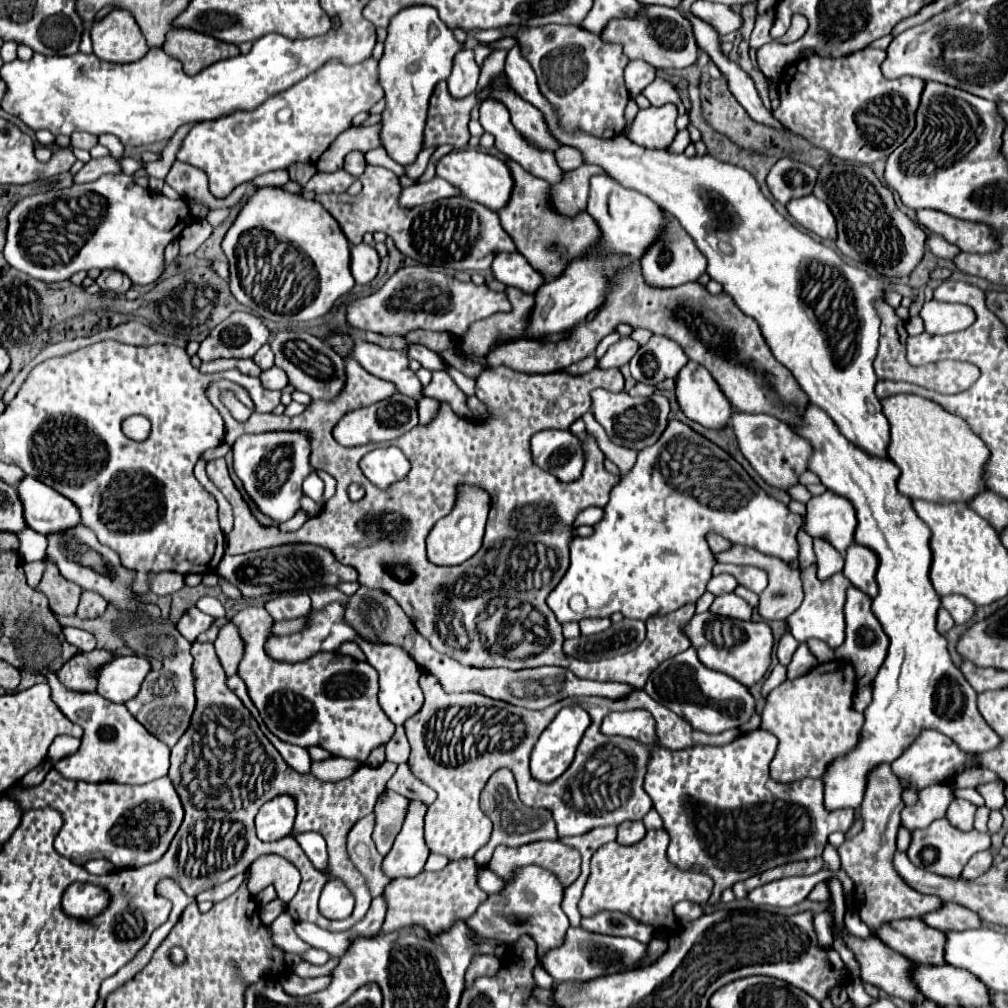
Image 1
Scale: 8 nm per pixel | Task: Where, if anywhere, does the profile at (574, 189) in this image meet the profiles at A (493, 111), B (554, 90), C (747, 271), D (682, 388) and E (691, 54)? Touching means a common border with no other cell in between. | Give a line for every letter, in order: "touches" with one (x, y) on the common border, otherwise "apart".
A: touches (557, 180)
B: apart
C: touches (594, 165)
D: apart
E: apart

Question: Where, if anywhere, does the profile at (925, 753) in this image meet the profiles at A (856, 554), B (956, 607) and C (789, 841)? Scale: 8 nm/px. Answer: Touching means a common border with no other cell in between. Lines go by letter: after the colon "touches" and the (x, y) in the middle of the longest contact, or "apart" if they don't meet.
A: apart
B: apart
C: apart

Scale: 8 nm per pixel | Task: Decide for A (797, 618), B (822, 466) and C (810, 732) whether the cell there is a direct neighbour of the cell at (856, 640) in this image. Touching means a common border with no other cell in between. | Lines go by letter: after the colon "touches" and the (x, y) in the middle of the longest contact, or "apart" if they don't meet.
A: touches (844, 618)
B: touches (887, 637)
C: touches (854, 672)

